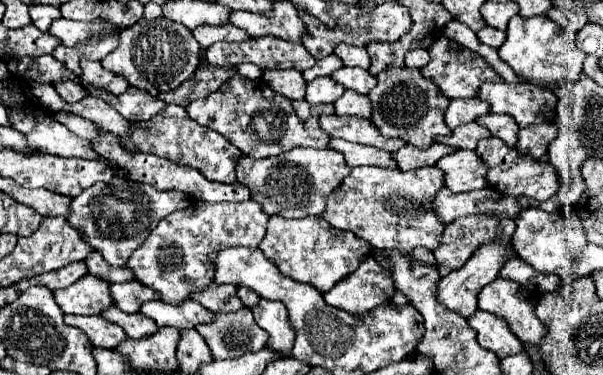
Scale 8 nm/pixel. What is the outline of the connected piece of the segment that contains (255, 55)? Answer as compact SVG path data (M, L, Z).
M261 37L261 39L249 39L243 43L213 43L207 51L205 57L211 65L217 67L235 67L239 63L253 63L257 65L261 71L265 69L297 69L297 71L305 71L309 67L315 65L313 55L309 55L309 51L305 51L305 47L301 43L289 43L277 37Z

